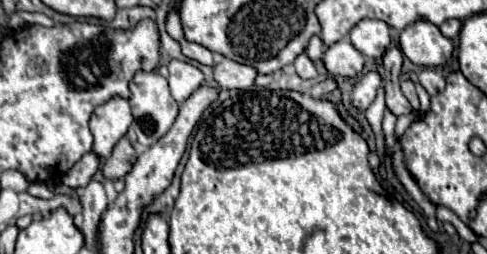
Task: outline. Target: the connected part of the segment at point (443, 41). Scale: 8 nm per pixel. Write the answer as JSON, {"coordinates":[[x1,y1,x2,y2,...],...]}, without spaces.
{"coordinates":[[415,21,401,33,401,51,415,65,437,67,451,57,453,43,433,23]]}

